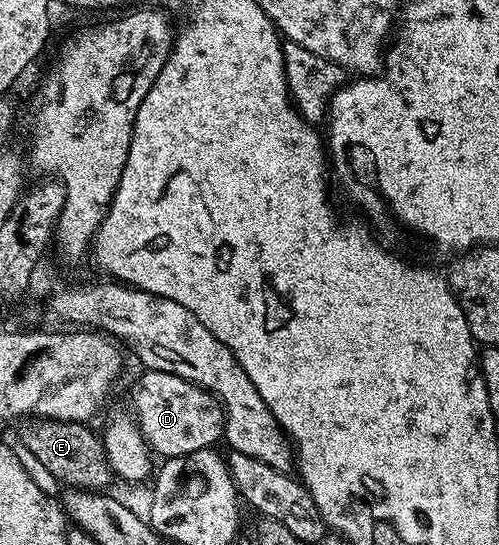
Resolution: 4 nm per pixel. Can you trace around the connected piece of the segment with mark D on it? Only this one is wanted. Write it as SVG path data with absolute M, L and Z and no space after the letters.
M151 369L142 374L129 393L129 405L137 430L156 456L187 457L195 451L214 448L216 441L224 438L225 409L213 394L167 371Z

